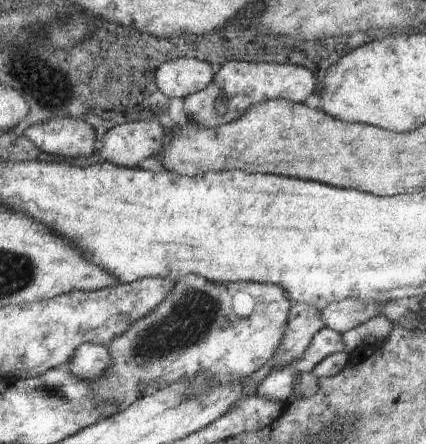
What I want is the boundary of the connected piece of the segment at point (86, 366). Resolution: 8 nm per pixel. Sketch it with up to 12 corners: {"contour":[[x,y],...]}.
{"contour":[[86,343],[66,366],[74,376],[93,383],[112,363],[107,346]]}

